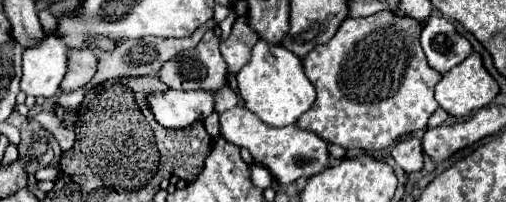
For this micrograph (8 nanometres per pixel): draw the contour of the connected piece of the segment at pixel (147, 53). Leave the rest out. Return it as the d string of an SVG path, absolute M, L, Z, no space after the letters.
M211 19L204 23L199 31L195 31L195 35L191 35L191 39L159 39L159 37L147 37L147 39L137 39L137 41L119 43L113 51L99 51L99 53L97 53L97 55L99 55L99 61L97 61L97 73L95 73L95 77L93 77L87 85L83 85L81 89L61 93L61 95L59 95L59 105L77 109L77 107L83 103L83 99L85 99L85 95L87 95L89 91L93 91L95 87L103 85L103 83L109 81L109 79L157 75L159 69L161 69L161 65L163 65L165 61L169 61L171 57L175 57L179 51L185 51L185 49L189 49L189 47L195 47L195 45L199 43L199 39L203 37L203 33L208 29L213 30L215 26L217 26L216 22Z

